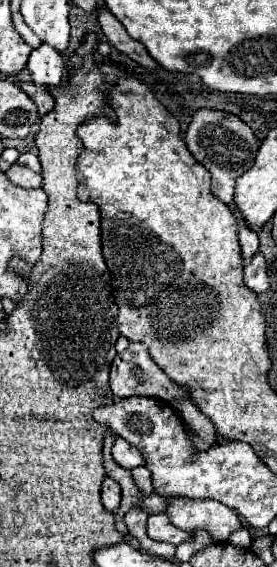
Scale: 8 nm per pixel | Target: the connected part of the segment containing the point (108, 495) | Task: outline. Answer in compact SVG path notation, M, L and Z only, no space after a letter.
M105 479L103 481L103 487L101 487L101 501L103 501L103 507L107 511L115 511L119 509L119 503L121 503L121 489L119 489L119 483L115 483L113 479Z

